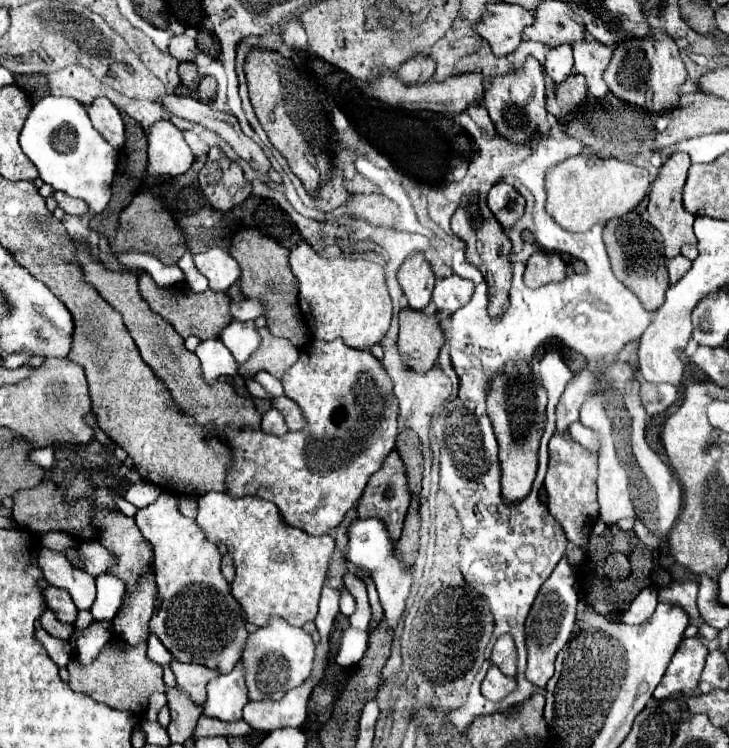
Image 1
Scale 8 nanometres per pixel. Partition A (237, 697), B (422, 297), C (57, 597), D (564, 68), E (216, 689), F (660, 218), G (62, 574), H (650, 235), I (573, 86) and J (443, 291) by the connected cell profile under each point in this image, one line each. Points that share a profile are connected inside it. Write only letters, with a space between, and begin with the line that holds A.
A E
B
C
D
F
G
H
I
J

